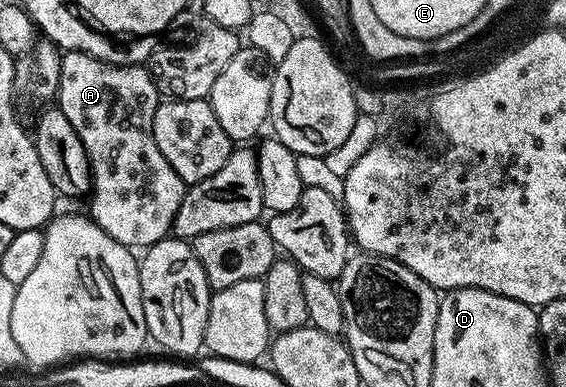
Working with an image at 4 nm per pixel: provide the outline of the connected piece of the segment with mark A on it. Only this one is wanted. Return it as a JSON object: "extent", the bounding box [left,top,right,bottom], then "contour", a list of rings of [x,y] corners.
{"extent":[56,51,188,249],"contour":[[[68,51],[62,56],[56,106],[68,121],[72,121],[72,129],[76,129],[88,153],[94,195],[88,210],[89,218],[100,225],[108,237],[131,249],[151,247],[171,234],[180,201],[188,190],[176,169],[168,165],[164,153],[160,153],[160,145],[156,145],[152,133],[152,121],[159,102],[159,89],[145,66],[105,63],[83,51]]]}

